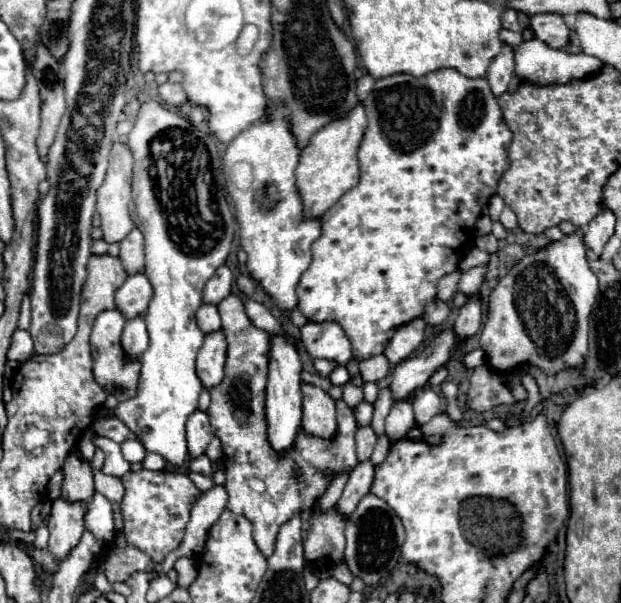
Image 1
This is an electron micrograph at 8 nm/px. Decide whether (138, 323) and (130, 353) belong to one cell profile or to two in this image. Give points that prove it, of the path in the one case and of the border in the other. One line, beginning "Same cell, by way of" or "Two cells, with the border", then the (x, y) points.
Same cell, by way of (135, 348)

